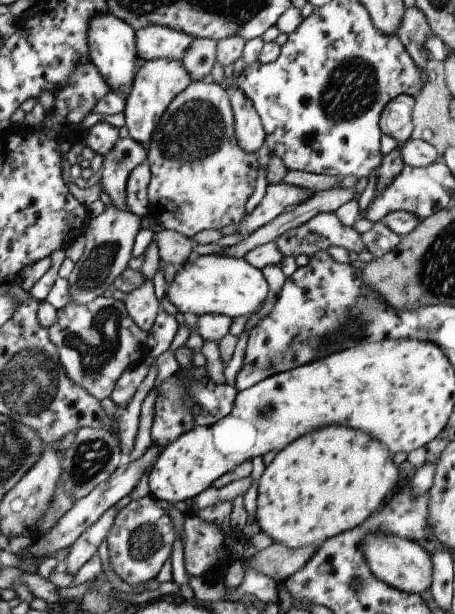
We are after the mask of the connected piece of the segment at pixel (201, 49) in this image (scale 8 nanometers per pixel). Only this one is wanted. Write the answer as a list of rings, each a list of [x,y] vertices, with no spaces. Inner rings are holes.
[[[193,38],[182,53],[181,63],[192,81],[206,81],[214,63],[216,41],[209,38]]]

